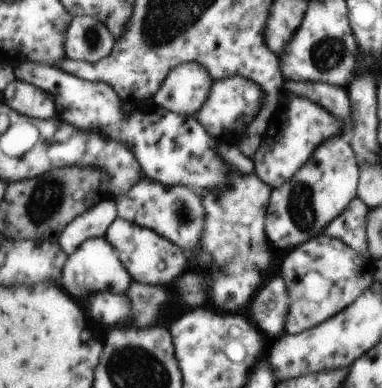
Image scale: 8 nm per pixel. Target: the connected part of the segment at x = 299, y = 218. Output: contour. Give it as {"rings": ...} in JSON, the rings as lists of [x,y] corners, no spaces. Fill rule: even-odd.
{"rings":[[[331,137],[317,148],[309,162],[295,171],[281,187],[275,188],[271,195],[269,214],[266,215],[266,235],[272,246],[281,252],[322,234],[331,220],[339,216],[355,198],[355,184],[358,184],[357,176],[360,176],[357,174],[358,166],[354,151],[344,137]]]}

